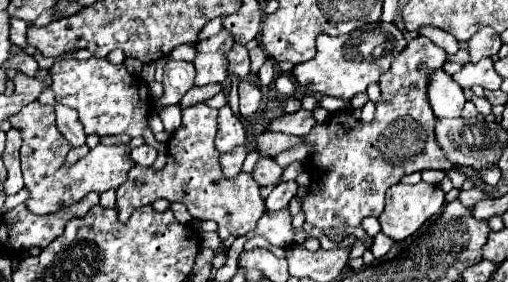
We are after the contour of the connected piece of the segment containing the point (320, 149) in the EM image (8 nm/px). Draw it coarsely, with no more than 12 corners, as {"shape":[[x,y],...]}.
{"shape":[[416,37],[380,77],[372,123],[338,111],[308,137],[316,229],[380,217],[404,175],[454,169],[428,77],[446,51]]}

